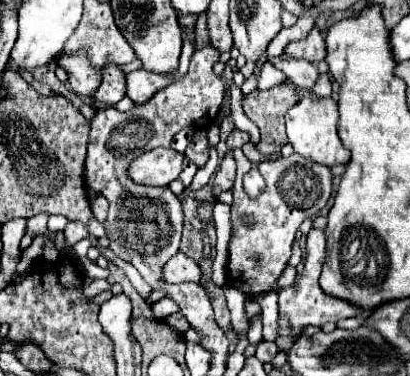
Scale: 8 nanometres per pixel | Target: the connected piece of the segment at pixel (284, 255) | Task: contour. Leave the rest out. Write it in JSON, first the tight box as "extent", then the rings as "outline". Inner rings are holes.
{"extent":[227,148,331,298],"outline":[[[239,148],[233,150],[233,158],[237,164],[237,178],[235,178],[235,186],[233,186],[233,204],[231,204],[231,240],[229,240],[229,260],[227,260],[227,284],[241,290],[243,296],[255,298],[255,296],[277,290],[279,276],[283,274],[283,270],[291,258],[291,244],[295,240],[295,232],[299,230],[299,224],[305,218],[315,216],[327,204],[327,200],[331,196],[331,172],[327,166],[317,166],[315,162],[309,162],[307,158],[299,158],[299,154],[293,154],[289,158],[267,160],[267,162],[259,164],[259,172],[265,178],[265,190],[257,198],[251,198],[243,190],[243,176],[251,170],[251,162],[245,158],[245,154]],[[243,216],[253,216],[255,224],[251,228],[247,228],[245,224],[241,224]],[[253,254],[261,256],[263,266],[255,264]]]}

